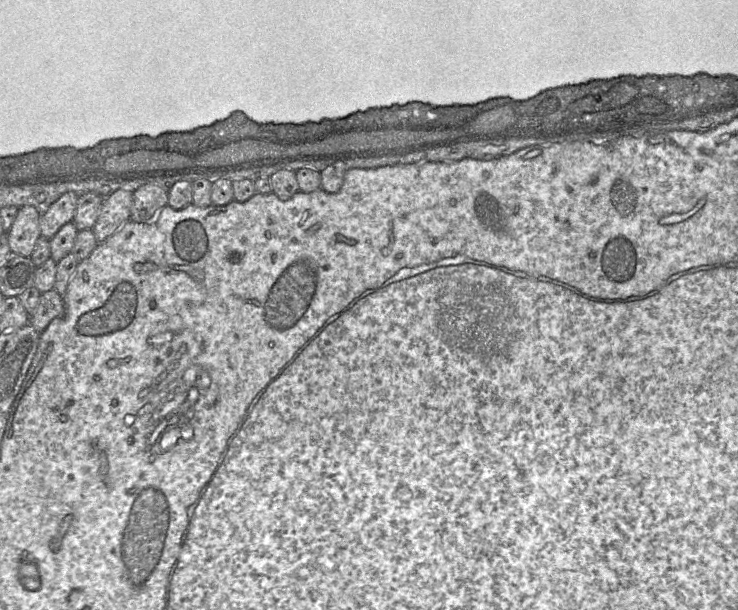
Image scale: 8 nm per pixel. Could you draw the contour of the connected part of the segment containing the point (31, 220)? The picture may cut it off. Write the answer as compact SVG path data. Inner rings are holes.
M33 206L19 208L17 216L7 232L10 249L23 257L31 257L40 232L41 214Z

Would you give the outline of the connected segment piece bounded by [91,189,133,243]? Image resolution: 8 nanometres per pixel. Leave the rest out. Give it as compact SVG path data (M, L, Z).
M122 189L102 202L100 215L91 229L98 243L107 240L130 220L132 206L133 193Z

